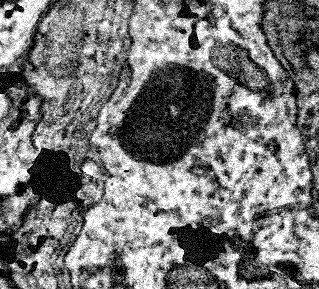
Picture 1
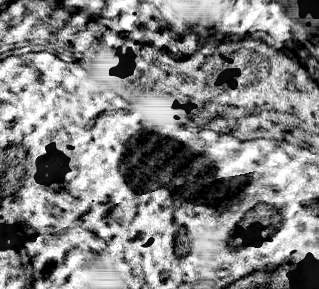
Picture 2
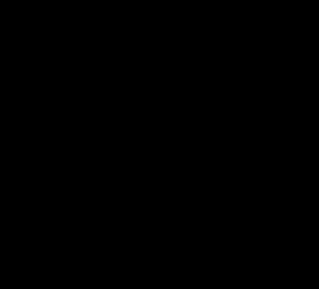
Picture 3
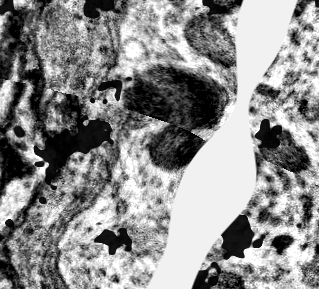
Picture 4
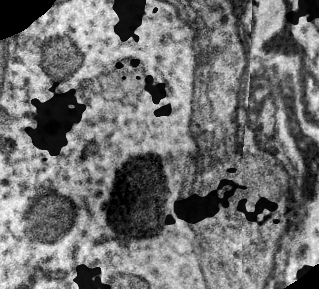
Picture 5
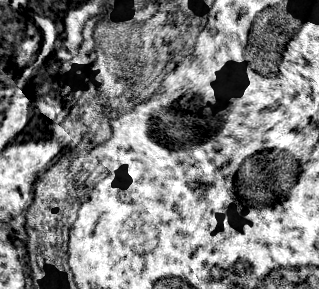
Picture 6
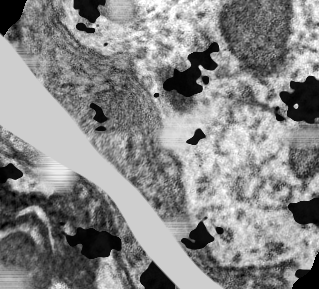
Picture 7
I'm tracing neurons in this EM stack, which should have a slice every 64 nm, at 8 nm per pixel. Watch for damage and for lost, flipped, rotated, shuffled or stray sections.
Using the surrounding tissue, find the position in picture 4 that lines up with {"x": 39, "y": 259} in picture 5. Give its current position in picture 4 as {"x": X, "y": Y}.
{"x": 307, "y": 124}

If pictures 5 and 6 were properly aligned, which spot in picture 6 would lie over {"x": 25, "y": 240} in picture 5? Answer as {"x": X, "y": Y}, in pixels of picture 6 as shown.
{"x": 294, "y": 174}

